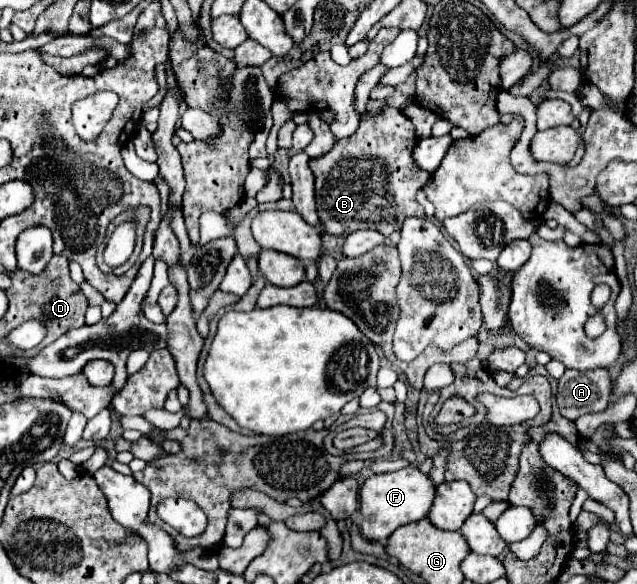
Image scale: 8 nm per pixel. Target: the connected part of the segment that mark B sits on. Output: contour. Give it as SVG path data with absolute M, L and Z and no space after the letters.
M385 106L381 114L363 114L357 132L309 162L315 176L317 210L321 226L329 236L349 236L355 230L377 230L389 236L401 230L405 218L423 218L423 206L415 200L417 190L431 178L429 172L421 170L413 162L413 148L417 136L411 120L397 108Z

